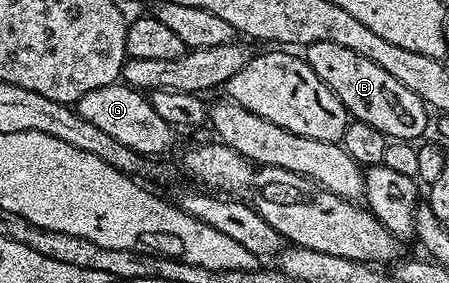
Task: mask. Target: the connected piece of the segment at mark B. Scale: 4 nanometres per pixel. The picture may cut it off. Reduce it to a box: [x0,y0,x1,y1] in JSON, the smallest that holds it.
[305,40,429,140]

